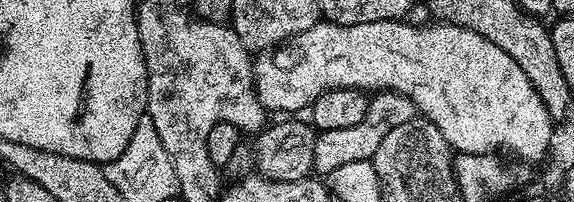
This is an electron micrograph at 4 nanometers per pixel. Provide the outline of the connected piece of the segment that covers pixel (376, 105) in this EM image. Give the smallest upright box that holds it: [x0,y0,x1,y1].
[314,90,419,174]

